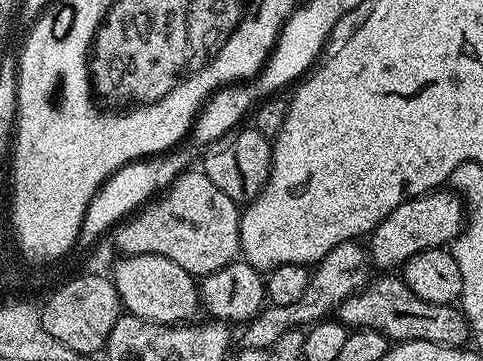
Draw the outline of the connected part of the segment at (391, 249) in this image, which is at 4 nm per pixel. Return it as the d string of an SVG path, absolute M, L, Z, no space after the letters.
M439 188L421 198L405 199L397 208L368 235L368 253L371 263L378 266L379 271L390 272L395 268L405 266L406 261L416 252L437 250L449 247L454 237L462 230L464 225L464 202L457 193L446 188Z

